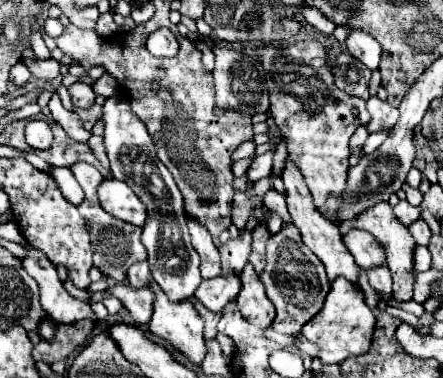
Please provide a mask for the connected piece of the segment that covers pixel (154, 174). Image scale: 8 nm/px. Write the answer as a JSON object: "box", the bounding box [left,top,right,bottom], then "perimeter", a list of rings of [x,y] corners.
{"box":[102,97,200,303],"perimeter":[[[110,97],[102,105],[102,123],[104,123],[104,145],[108,151],[112,175],[118,181],[124,181],[148,207],[148,221],[144,225],[142,243],[148,249],[148,265],[154,281],[162,287],[170,301],[178,303],[190,299],[200,285],[200,257],[190,245],[190,235],[184,217],[184,201],[178,185],[174,183],[170,171],[156,155],[154,141],[146,125],[132,113],[126,99]]]}

